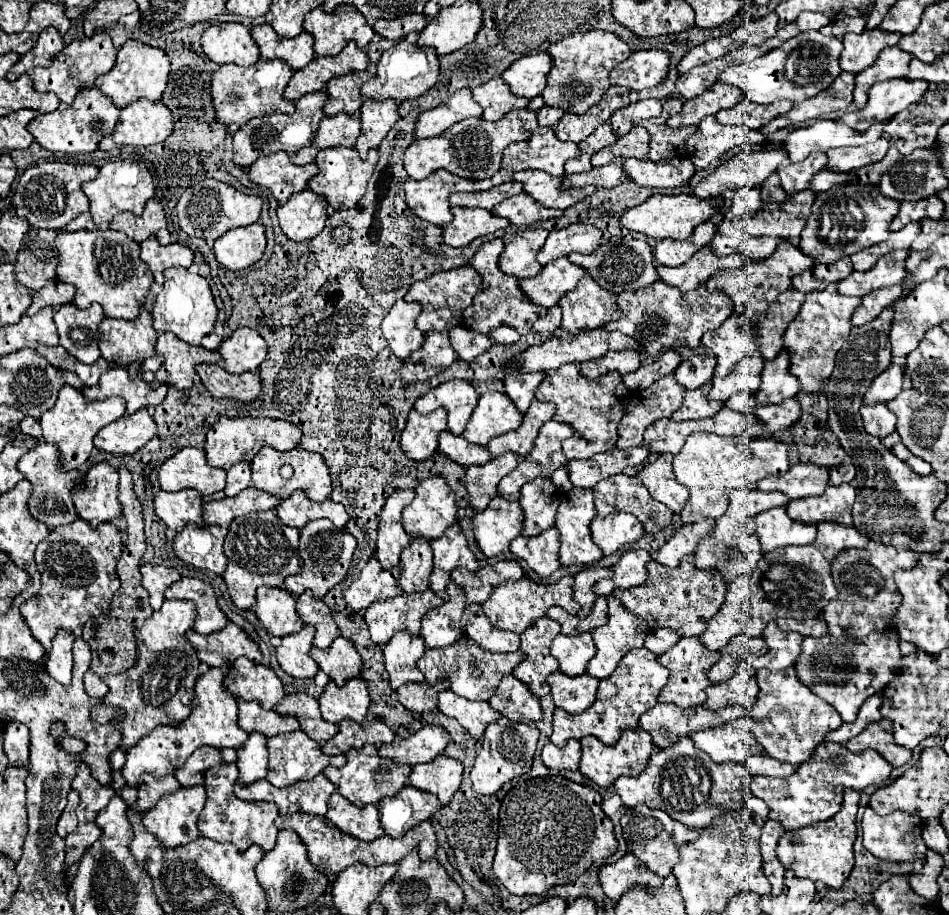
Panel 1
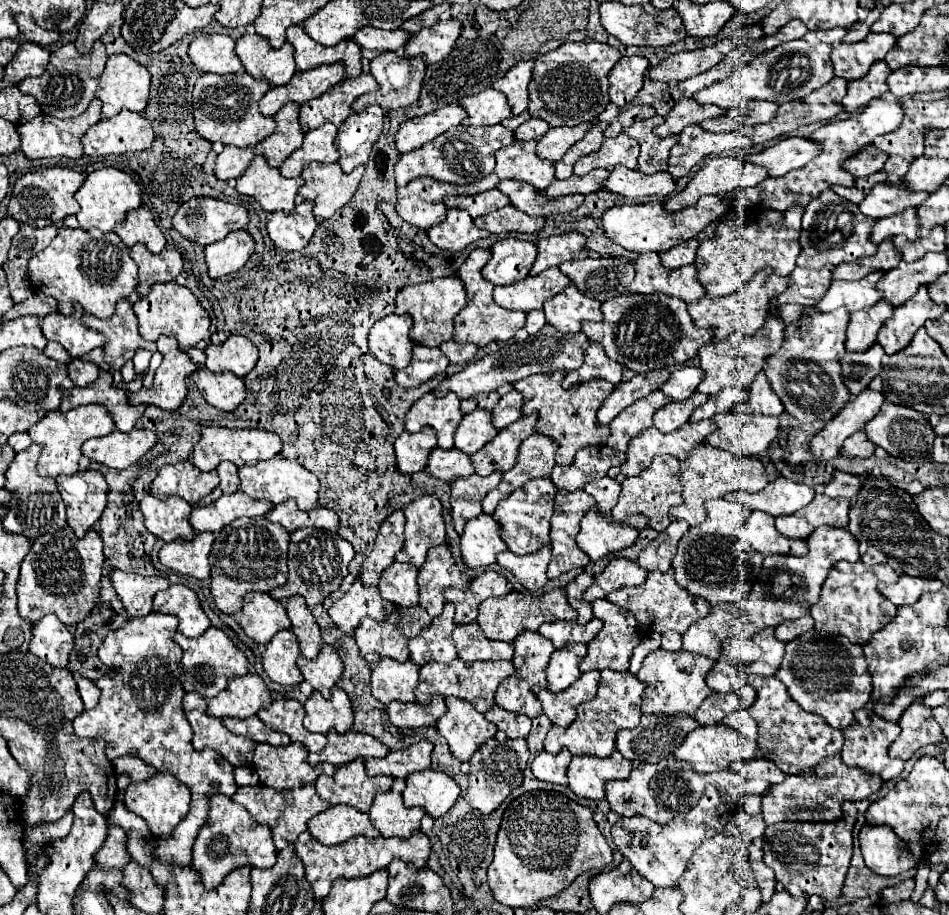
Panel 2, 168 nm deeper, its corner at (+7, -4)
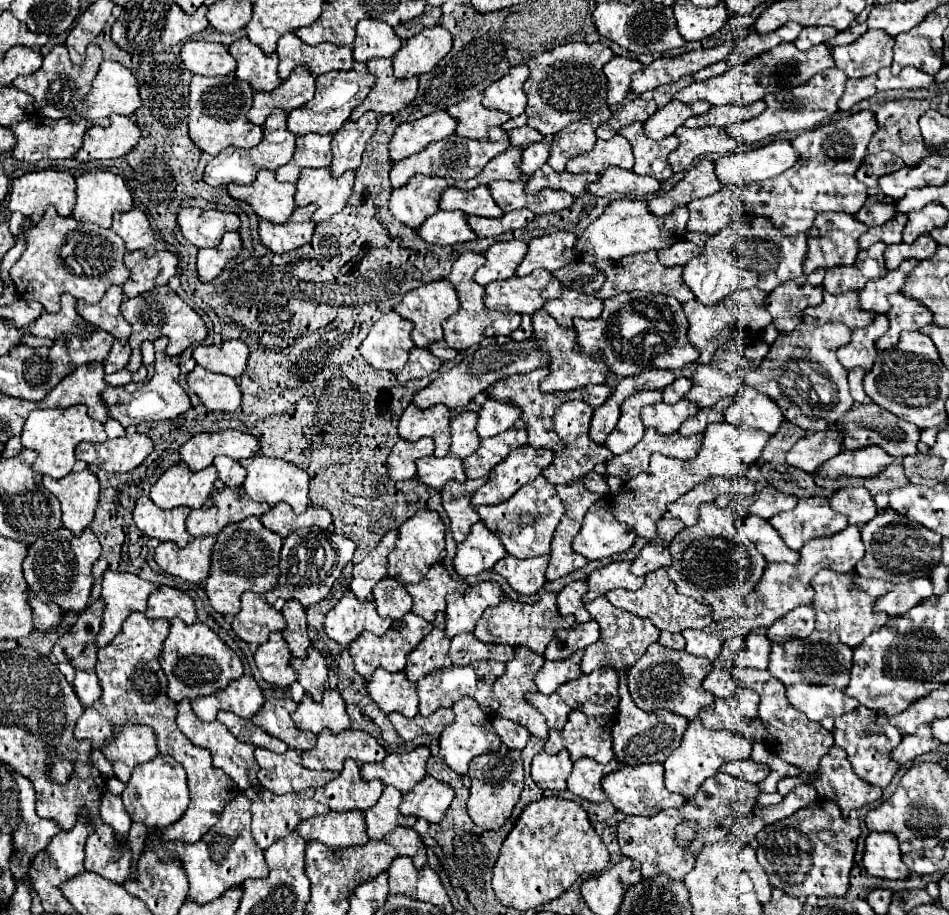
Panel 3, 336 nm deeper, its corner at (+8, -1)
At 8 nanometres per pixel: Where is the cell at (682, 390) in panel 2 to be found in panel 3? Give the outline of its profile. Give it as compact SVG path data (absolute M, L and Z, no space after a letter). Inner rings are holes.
M686 376L676 378L668 388L662 390L664 402L666 402L666 404L676 404L678 400L684 398L684 394L686 394L690 388L692 388L692 378L686 378Z

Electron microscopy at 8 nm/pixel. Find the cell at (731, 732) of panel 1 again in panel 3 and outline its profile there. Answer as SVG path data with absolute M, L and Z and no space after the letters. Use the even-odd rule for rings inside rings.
M694 718L694 720L690 720L690 724L684 732L682 744L662 764L664 766L666 788L670 792L678 792L678 794L684 794L684 796L694 796L698 792L700 784L706 778L714 776L722 764L732 762L732 760L750 758L750 752L752 752L752 744L746 738L742 738L740 734L736 734L732 730L706 730L702 726L702 722L698 718Z

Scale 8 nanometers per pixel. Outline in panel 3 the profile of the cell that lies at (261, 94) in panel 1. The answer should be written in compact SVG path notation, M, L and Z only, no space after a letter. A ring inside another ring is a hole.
M234 74L230 76L192 76L190 82L190 138L194 144L212 156L216 156L220 150L228 146L238 146L238 148L254 148L260 144L264 138L264 128L252 124L246 120L248 110L252 108L252 98L254 98L254 88L252 84L246 84L244 80L236 78Z

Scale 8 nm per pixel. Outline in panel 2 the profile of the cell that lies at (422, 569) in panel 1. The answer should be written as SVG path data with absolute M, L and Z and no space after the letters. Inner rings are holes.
M409 563L389 565L381 573L377 587L381 597L397 607L415 607L419 603L417 569L409 567Z

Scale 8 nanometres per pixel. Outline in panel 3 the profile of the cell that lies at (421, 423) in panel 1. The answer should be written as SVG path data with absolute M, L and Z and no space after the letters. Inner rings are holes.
M400 438L390 456L388 456L388 474L392 480L408 480L416 476L416 460L434 452L432 438L420 438L418 442L410 442Z

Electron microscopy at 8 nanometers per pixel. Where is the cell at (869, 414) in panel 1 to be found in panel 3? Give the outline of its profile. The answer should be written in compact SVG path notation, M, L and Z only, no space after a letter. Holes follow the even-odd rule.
M864 446L860 450L842 450L838 456L828 460L822 468L818 468L818 474L824 478L836 478L836 476L876 476L880 474L894 458L888 456L878 446Z

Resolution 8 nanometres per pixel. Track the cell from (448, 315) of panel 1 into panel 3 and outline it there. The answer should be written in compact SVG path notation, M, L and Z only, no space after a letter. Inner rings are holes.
M438 280L438 282L428 282L422 284L420 288L414 288L412 292L408 292L396 306L394 310L406 318L414 322L414 330L412 330L412 340L416 346L428 346L434 344L434 340L442 340L442 322L448 320L456 310L460 310L460 298L458 292L452 288L452 284L448 284L448 280Z

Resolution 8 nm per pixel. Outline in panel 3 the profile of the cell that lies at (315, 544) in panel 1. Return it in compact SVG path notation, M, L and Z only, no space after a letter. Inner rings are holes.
M310 528L310 530L296 530L288 534L284 538L282 552L280 552L280 578L278 584L264 594L266 602L274 604L278 598L284 600L296 598L306 608L310 604L324 600L330 594L334 580L342 574L344 566L350 562L354 548L356 546L350 538L344 538L330 530Z

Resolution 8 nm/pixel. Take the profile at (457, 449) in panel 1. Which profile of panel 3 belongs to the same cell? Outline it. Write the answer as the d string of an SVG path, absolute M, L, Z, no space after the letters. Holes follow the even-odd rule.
M424 456L420 460L416 460L416 468L418 468L418 480L422 480L424 484L440 490L448 480L458 480L464 482L464 466L462 460L458 456Z

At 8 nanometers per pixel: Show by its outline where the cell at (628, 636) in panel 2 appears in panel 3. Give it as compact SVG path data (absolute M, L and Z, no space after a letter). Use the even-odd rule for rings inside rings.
M604 596L592 600L586 604L586 610L590 612L592 620L596 620L600 624L600 638L598 642L594 642L592 646L588 646L584 650L584 658L582 658L582 672L590 674L596 668L604 668L610 666L616 672L620 670L628 670L636 664L636 660L646 652L646 648L658 640L658 630L654 628L654 624L650 620L644 620L636 614L618 610L616 606L612 606Z

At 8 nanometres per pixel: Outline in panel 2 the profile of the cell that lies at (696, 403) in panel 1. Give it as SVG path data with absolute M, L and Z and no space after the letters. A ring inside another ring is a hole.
M693 393L689 399L681 401L681 403L667 403L665 407L661 407L655 415L653 415L653 425L661 431L661 433L671 433L675 429L679 429L681 425L685 425L691 417L691 413L703 405L709 397L701 395L701 393Z

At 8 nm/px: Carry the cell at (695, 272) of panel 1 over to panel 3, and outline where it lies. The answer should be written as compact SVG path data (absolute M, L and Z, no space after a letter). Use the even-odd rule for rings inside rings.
M642 252L642 254L634 254L634 256L624 256L624 258L612 262L604 272L606 272L604 288L600 292L596 292L596 298L600 298L600 300L616 296L624 290L628 290L628 292L630 290L644 290L644 292L660 292L660 294L664 292L668 296L674 296L680 302L694 300L692 290L688 290L682 280L682 268L664 268L658 262L656 252Z

